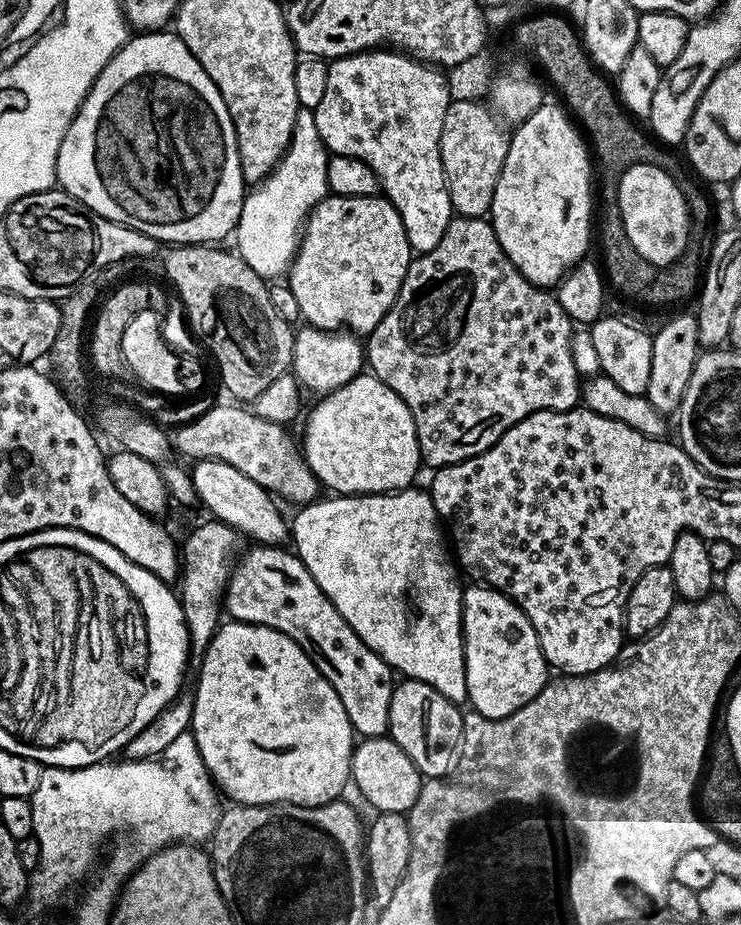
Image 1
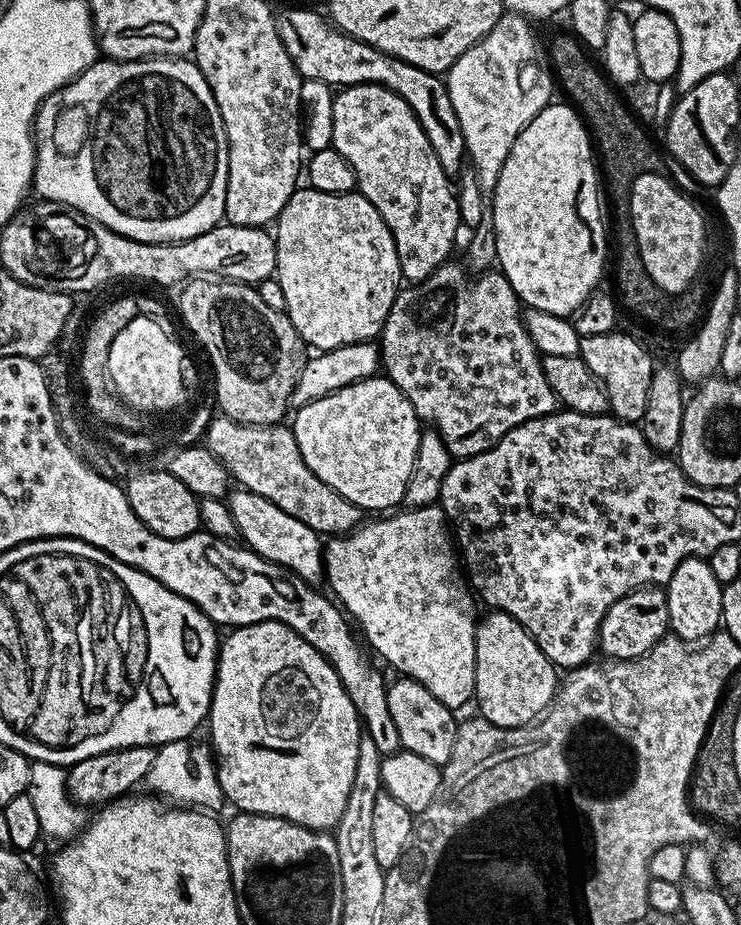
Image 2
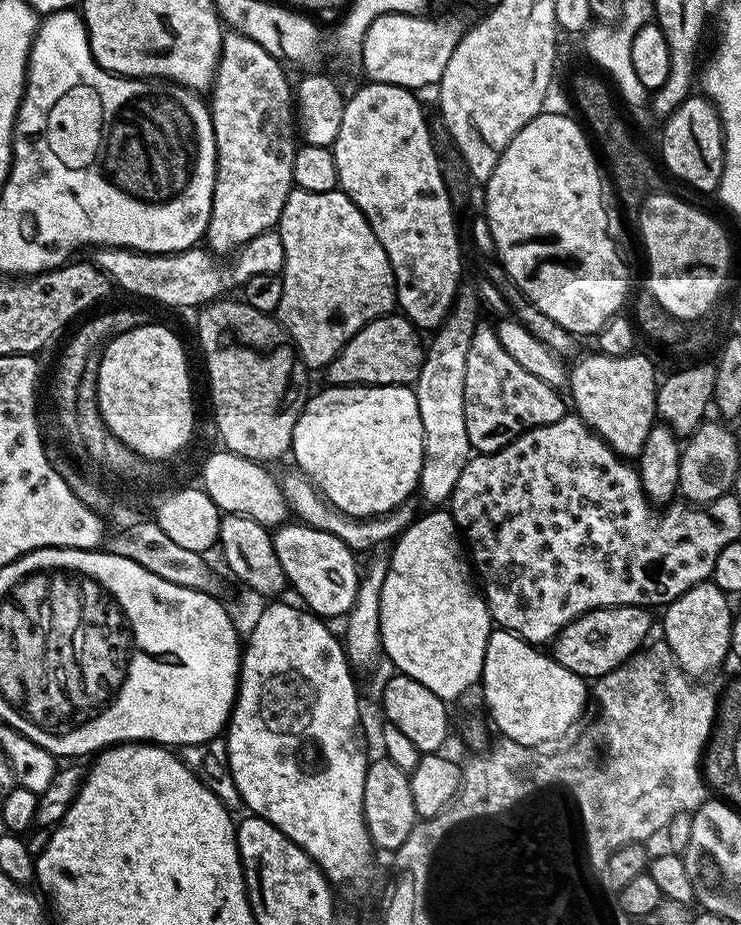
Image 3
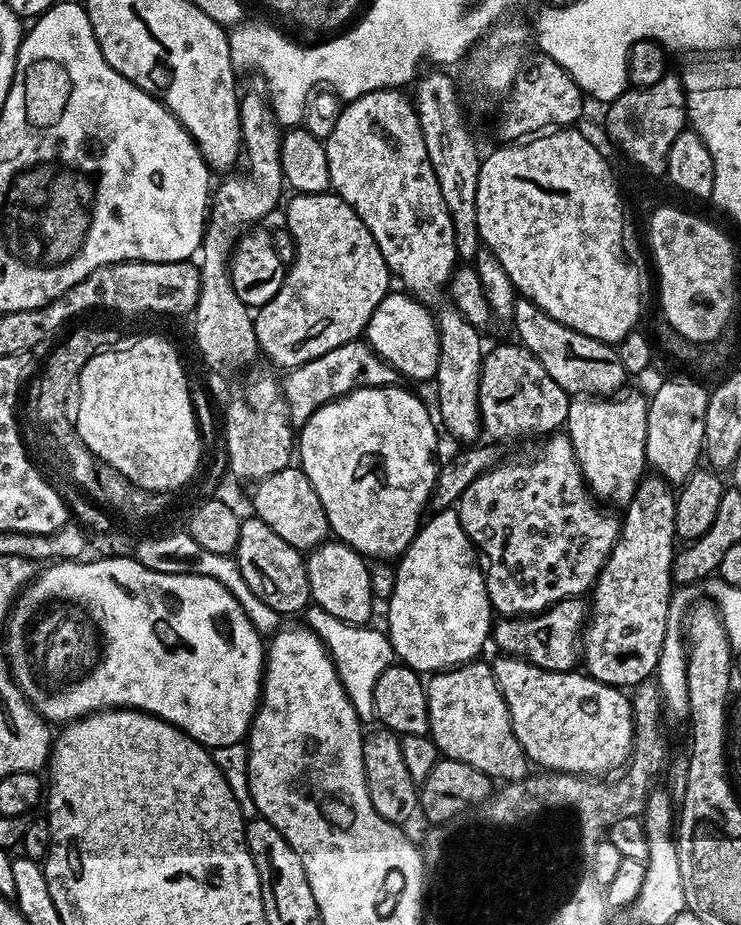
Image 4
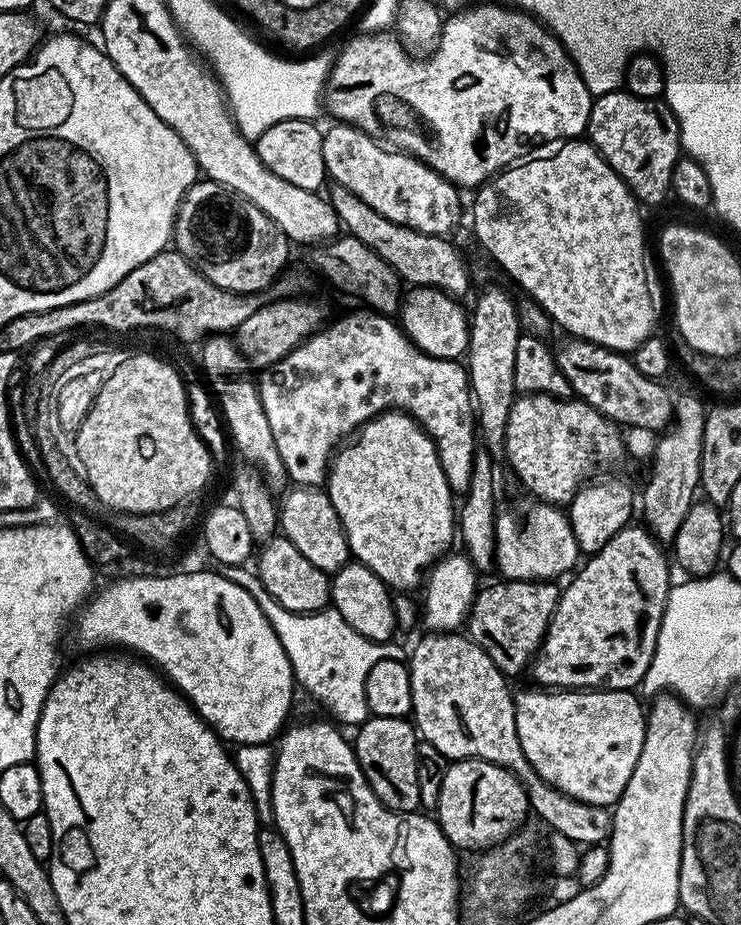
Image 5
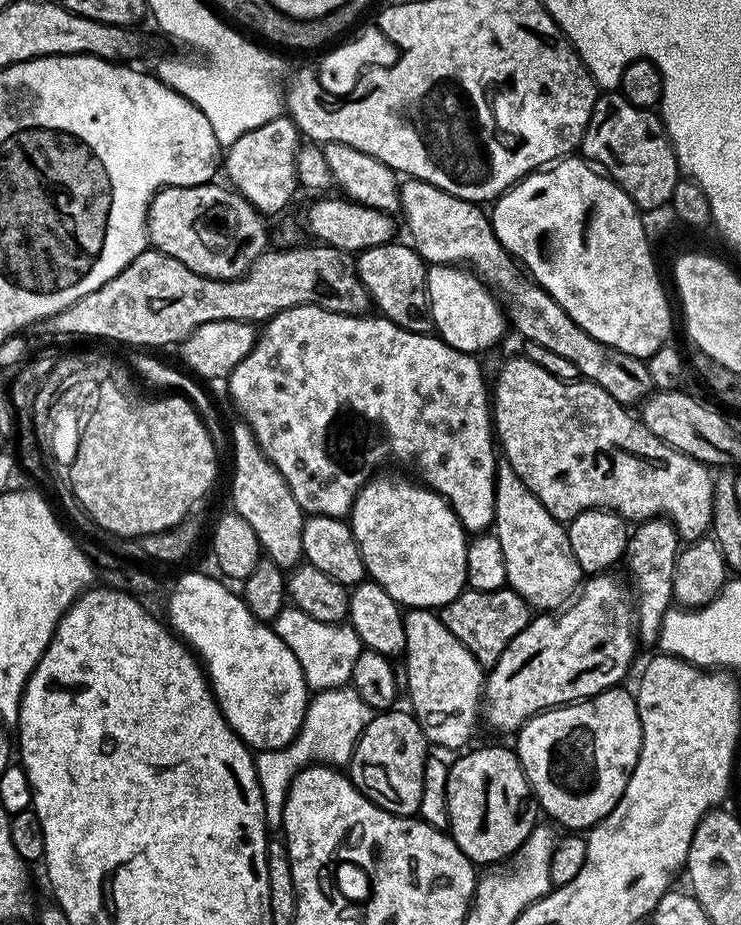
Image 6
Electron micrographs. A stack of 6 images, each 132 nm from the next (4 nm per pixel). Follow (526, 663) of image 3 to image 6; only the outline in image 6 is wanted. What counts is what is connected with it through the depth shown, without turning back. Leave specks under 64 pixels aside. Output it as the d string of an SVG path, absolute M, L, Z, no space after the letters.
M620 686L607 688L605 692L599 692L588 700L577 700L575 704L562 704L559 708L540 712L526 721L515 737L514 751L524 767L532 795L543 815L545 812L546 815L553 816L548 818L555 821L561 829L592 829L598 821L606 818L606 814L610 814L610 810L614 810L626 790L626 782L640 757L642 726L635 695L631 691L623 692L622 689Z

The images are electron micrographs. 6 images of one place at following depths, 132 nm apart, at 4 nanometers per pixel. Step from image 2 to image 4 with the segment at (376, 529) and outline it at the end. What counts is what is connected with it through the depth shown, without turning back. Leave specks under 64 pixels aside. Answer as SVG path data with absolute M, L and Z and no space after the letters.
M459 511L429 515L396 566L396 581L392 584L392 597L388 600L386 631L397 657L421 674L443 672L446 668L456 668L477 659L484 643L489 643L494 613L486 590L484 569L472 540L462 526Z

